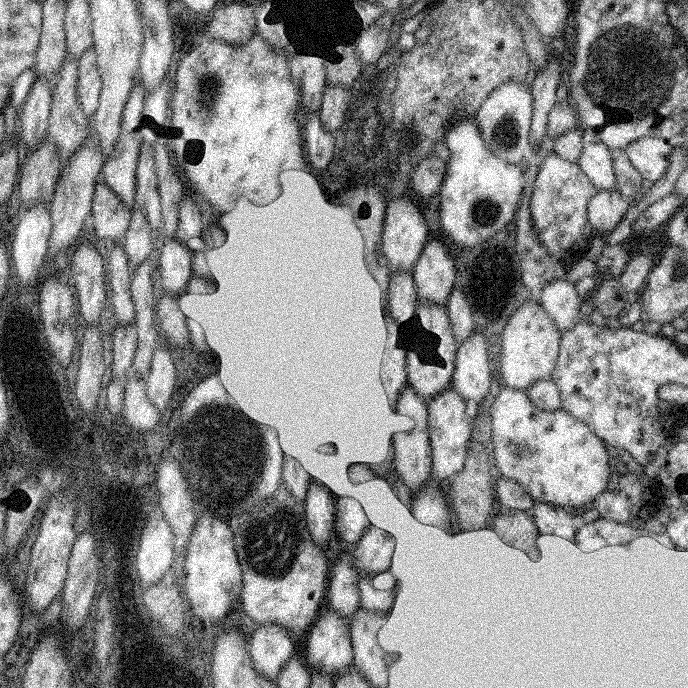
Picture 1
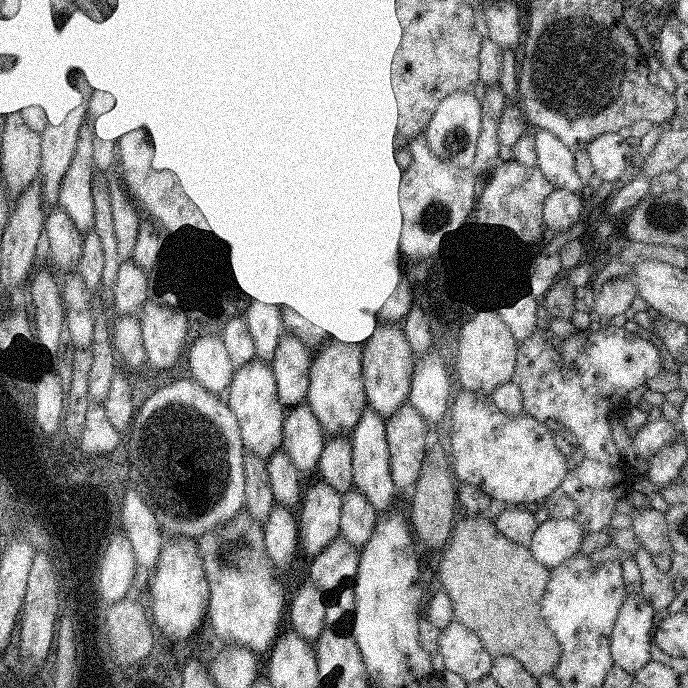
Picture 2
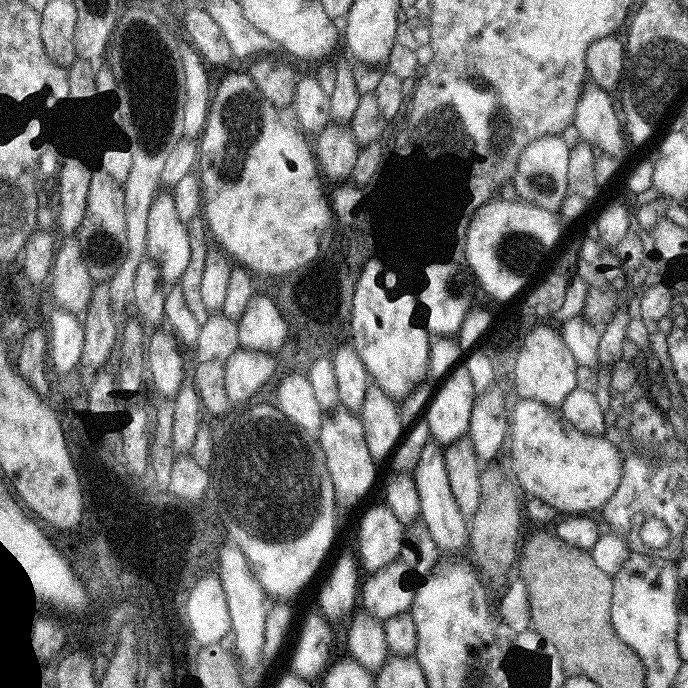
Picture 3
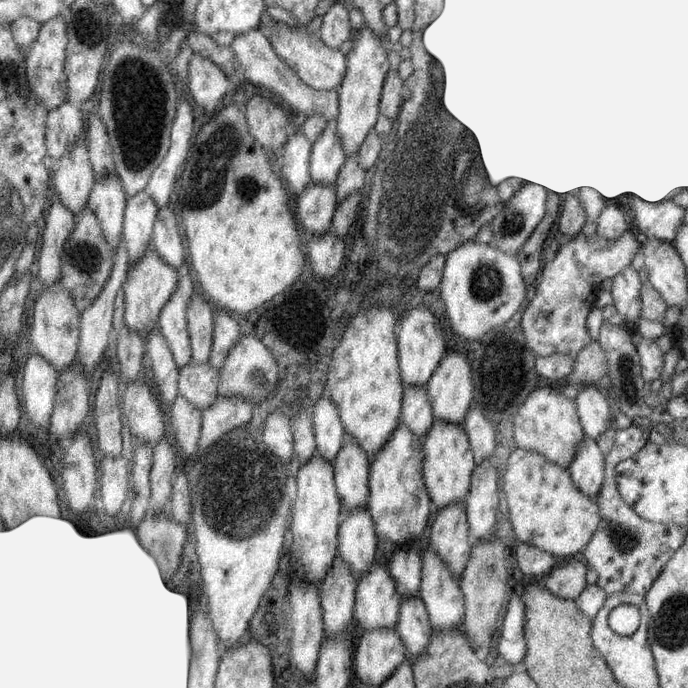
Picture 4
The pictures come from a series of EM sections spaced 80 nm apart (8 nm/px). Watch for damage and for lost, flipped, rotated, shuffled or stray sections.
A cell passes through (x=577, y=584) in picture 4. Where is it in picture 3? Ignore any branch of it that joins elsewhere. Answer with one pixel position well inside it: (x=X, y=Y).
(x=581, y=532)

